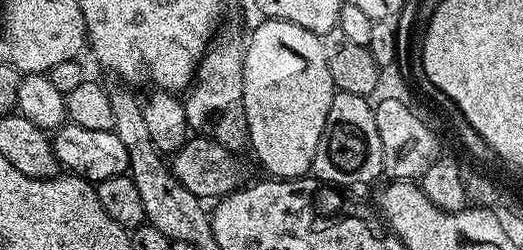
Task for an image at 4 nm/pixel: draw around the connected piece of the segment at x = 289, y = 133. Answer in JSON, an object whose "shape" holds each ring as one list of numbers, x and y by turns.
{"shape":[[264,19,261,22,253,31,252,38,247,38,244,51,242,95,246,107,248,145,256,152,261,167,268,172,265,174,276,179,300,179,311,170,314,163,314,151,318,151,318,139,326,127,326,115,330,111,334,86,317,34,289,21]]}

